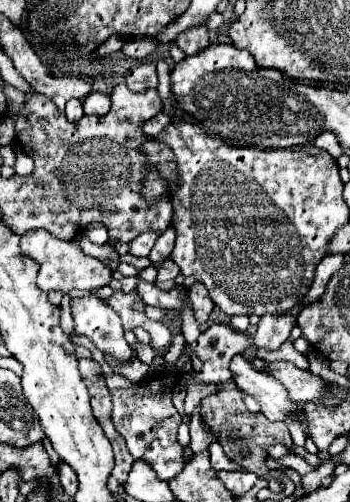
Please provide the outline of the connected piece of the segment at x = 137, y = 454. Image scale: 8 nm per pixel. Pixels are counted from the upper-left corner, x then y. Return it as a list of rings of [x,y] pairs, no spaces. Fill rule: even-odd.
[[[152,376],[128,390],[112,390],[110,394],[114,402],[112,420],[120,436],[126,440],[128,452],[136,460],[148,462],[162,480],[176,476],[176,472],[180,472],[184,466],[184,448],[176,440],[176,430],[182,422],[182,416],[174,408],[170,394],[160,394],[160,378]]]

